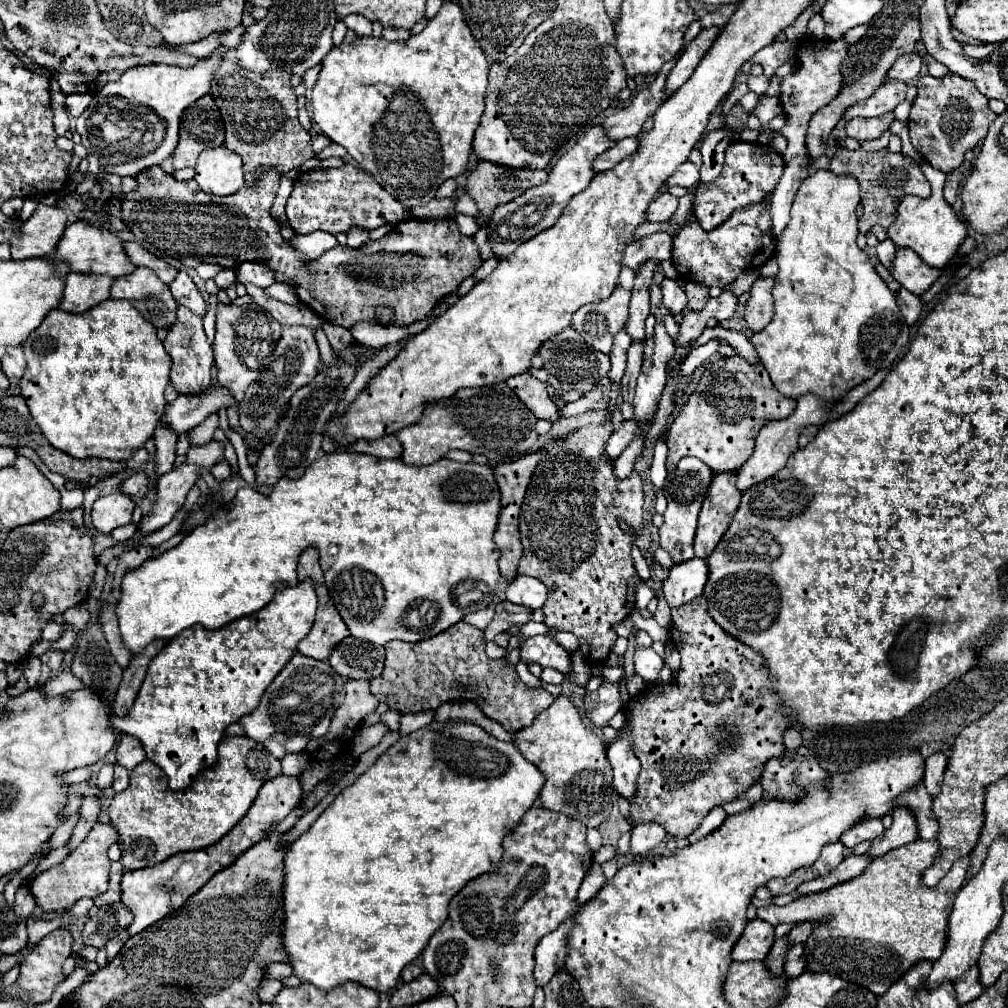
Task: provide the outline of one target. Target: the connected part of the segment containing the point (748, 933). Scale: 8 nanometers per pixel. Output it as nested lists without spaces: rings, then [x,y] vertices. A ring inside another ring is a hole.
[[[763,919],[749,921],[743,935],[735,943],[731,951],[733,961],[763,961],[769,953],[769,947],[773,945],[773,925],[765,923]]]

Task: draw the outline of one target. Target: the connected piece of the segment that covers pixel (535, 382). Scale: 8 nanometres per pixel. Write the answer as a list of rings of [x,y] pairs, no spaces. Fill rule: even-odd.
[[[521,373],[515,377],[507,379],[507,385],[513,389],[513,393],[527,405],[527,409],[543,421],[549,423],[557,423],[559,421],[559,413],[557,407],[553,403],[553,399],[549,397],[545,383],[541,383],[539,379],[535,379],[529,373]]]

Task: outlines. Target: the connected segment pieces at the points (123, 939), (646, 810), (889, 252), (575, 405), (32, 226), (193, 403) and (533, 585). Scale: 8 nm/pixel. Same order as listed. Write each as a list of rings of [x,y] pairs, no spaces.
[[[123,929],[117,937],[113,937],[113,939],[107,943],[107,959],[113,961],[113,959],[117,957],[117,953],[121,951],[121,947],[123,947],[127,941],[129,941],[129,933],[127,933],[127,929]]]
[[[697,597],[693,603],[673,609],[671,615],[671,641],[681,653],[679,673],[675,673],[673,681],[667,685],[643,689],[623,709],[627,723],[633,729],[635,755],[641,761],[637,793],[631,799],[629,817],[633,825],[653,821],[661,823],[669,837],[689,837],[715,805],[733,801],[739,793],[759,781],[763,765],[785,751],[783,729],[791,723],[781,713],[779,695],[775,695],[769,683],[761,655],[751,647],[745,647],[745,643],[737,643],[737,639],[725,635],[725,631],[709,619],[705,613],[705,597]]]
[[[891,239],[879,241],[879,245],[877,245],[877,257],[885,267],[889,267],[889,263],[893,261],[893,249],[895,249],[895,243]]]
[[[595,387],[589,393],[585,393],[581,399],[577,399],[573,403],[565,403],[559,413],[561,413],[561,417],[571,417],[571,415],[579,415],[583,411],[589,411],[603,399],[603,395],[605,395],[603,387]]]
[[[39,203],[35,213],[21,223],[19,233],[13,233],[11,255],[13,259],[31,259],[51,255],[65,231],[65,211],[55,205]]]
[[[209,385],[207,391],[179,395],[171,405],[165,407],[161,421],[171,425],[177,433],[183,433],[203,423],[211,413],[219,413],[221,409],[237,405],[237,399],[225,387]]]
[[[517,575],[509,585],[507,585],[507,601],[525,605],[529,609],[539,609],[545,599],[547,599],[547,587],[529,575]]]

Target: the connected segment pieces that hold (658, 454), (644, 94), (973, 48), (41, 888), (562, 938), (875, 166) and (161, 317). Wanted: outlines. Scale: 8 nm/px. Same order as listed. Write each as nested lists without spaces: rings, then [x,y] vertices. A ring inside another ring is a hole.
[[[659,439],[654,447],[652,464],[649,470],[650,479],[655,487],[662,488],[665,485],[668,472],[666,458],[668,449],[663,439]]]
[[[681,51],[673,60],[663,65],[661,71],[657,77],[655,77],[655,81],[653,81],[649,87],[641,89],[641,91],[631,99],[629,107],[619,109],[617,113],[613,113],[611,117],[605,119],[603,129],[605,129],[605,133],[607,133],[607,137],[609,137],[611,141],[619,141],[619,139],[625,139],[625,137],[635,137],[635,135],[641,131],[645,119],[647,119],[649,115],[653,115],[655,109],[665,101],[665,99],[661,99],[661,87],[665,87],[667,75],[675,66],[679,55],[681,55]]]
[[[1003,41],[999,43],[992,44],[982,44],[982,45],[963,45],[963,51],[969,55],[969,57],[975,57],[975,59],[985,59],[991,51],[994,51]]]
[[[97,821],[89,835],[85,837],[85,841],[75,851],[71,851],[59,865],[53,865],[51,869],[35,877],[35,881],[31,883],[31,893],[37,905],[41,905],[43,911],[65,911],[81,897],[95,897],[105,893],[109,885],[109,867],[111,867],[107,851],[117,841],[119,841],[117,829],[111,823],[105,825]]]
[[[575,915],[567,917],[553,933],[545,935],[535,949],[535,983],[543,987],[559,969],[563,969],[567,959],[567,937],[575,927]]]
[[[845,147],[837,149],[837,153],[831,159],[829,169],[833,171],[853,171],[857,175],[859,185],[861,185],[861,205],[863,205],[863,217],[859,219],[859,231],[867,233],[873,225],[889,227],[895,223],[895,213],[905,195],[917,195],[917,197],[929,197],[931,195],[931,185],[925,179],[921,167],[917,161],[913,161],[907,155],[901,153],[891,153],[889,149],[873,151],[867,153],[863,149],[849,151]]]
[[[137,267],[131,275],[117,277],[111,287],[111,299],[129,299],[155,327],[171,327],[175,321],[177,303],[169,287],[145,267]]]

